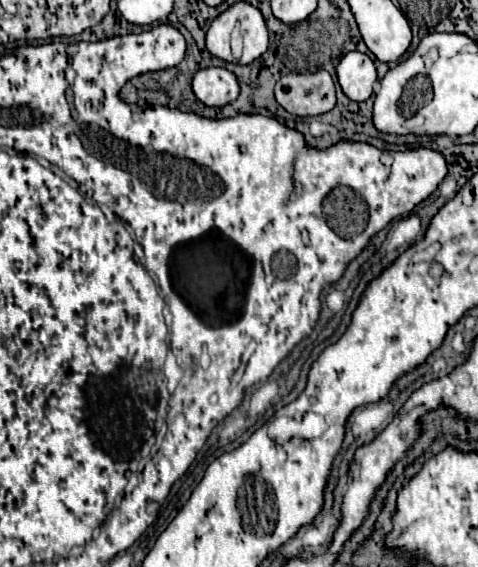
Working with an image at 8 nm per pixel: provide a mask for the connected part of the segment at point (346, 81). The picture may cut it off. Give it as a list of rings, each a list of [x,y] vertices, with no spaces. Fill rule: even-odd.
[[[348,52],[336,66],[338,82],[342,92],[354,100],[364,102],[372,96],[372,88],[376,82],[376,66],[362,52]]]

